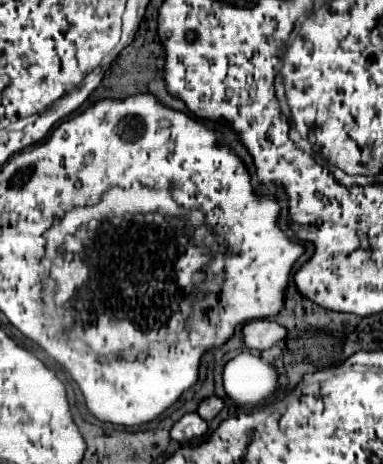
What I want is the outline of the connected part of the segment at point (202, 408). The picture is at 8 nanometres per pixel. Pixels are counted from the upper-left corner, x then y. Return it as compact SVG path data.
M211 395L211 397L207 397L207 399L203 399L203 401L199 403L197 413L199 413L205 421L211 421L221 409L223 409L223 399L219 399L217 395Z

